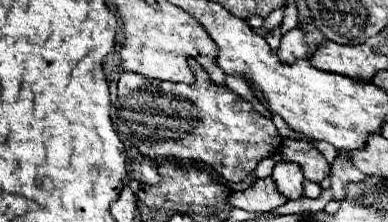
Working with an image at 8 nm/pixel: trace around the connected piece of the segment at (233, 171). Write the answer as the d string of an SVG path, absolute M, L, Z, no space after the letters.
M189 61L197 81L193 85L185 83L169 83L169 81L149 81L147 77L141 77L137 73L121 73L119 77L119 97L117 97L117 119L115 127L121 135L127 135L127 139L139 149L143 157L149 159L169 159L175 157L179 161L201 161L209 167L213 167L217 173L221 173L231 183L241 183L259 161L273 157L281 147L281 135L277 133L271 119L261 117L247 101L237 97L231 89L219 87L211 83L209 75L197 61Z

